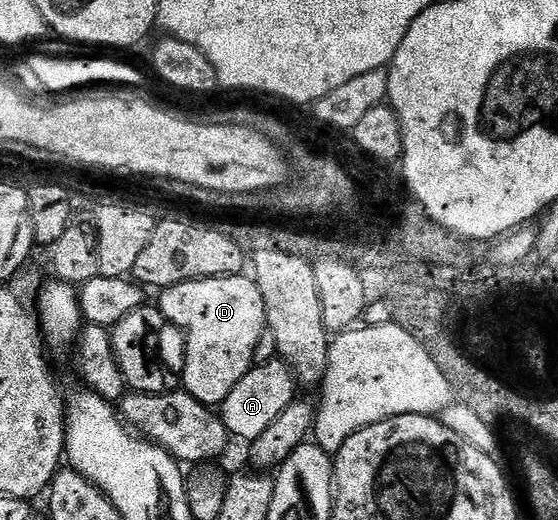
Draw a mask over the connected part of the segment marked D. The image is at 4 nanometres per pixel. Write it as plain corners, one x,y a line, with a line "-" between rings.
237,275
235,277
207,277
201,281
187,281
186,283
178,283
171,285
170,288
163,290
159,294
158,308
164,316
165,322
169,326
177,325
184,332
184,385
183,392
189,393
194,399
198,399
202,404
209,407
218,407
226,399
226,395
230,395
230,391
234,391
234,387
240,382
249,369
253,366
255,348
258,347
259,340
262,339
266,330
268,320
266,319
266,311
262,303
262,291
258,291
255,280
248,275

